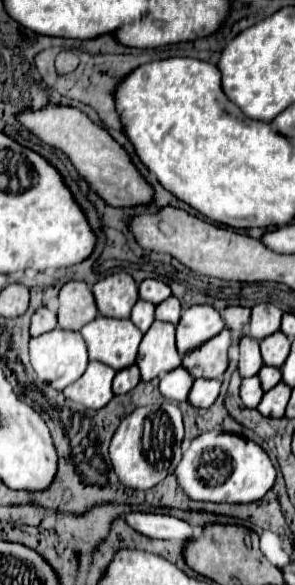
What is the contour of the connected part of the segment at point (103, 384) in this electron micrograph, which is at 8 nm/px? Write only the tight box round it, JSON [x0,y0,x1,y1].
[64,362,116,410]

